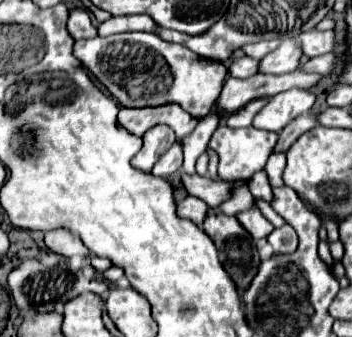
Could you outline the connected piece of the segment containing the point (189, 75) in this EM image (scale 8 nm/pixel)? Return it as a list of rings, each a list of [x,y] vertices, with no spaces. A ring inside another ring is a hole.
[[[125,32],[125,34],[111,34],[107,38],[95,36],[89,40],[77,40],[75,42],[75,56],[79,62],[89,68],[101,84],[107,86],[107,90],[119,100],[123,108],[147,108],[147,106],[163,106],[163,104],[179,104],[185,112],[189,112],[193,118],[205,118],[215,100],[221,94],[223,82],[227,78],[227,68],[217,60],[207,60],[191,52],[189,48],[181,44],[171,44],[161,40],[157,34],[149,32]]]

